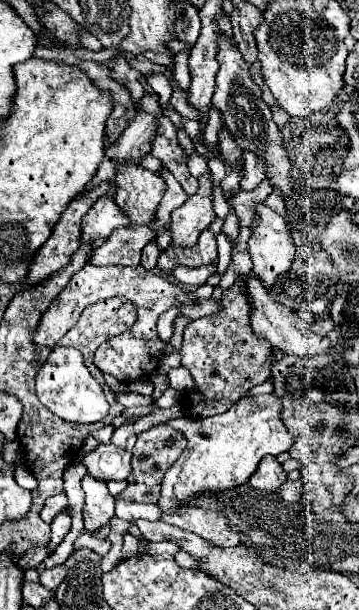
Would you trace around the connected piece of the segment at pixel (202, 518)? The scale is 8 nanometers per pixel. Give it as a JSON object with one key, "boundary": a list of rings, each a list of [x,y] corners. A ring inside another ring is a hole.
{"boundary":[[[190,507],[190,509],[182,509],[182,513],[162,515],[162,519],[166,519],[166,523],[170,523],[174,527],[180,527],[180,529],[186,529],[186,531],[200,535],[214,545],[234,547],[242,541],[240,535],[230,529],[224,513],[218,513],[218,511]]]}

